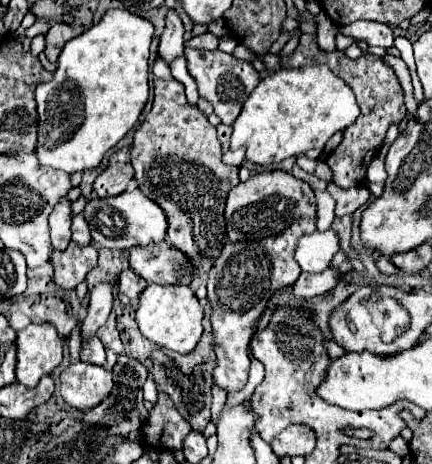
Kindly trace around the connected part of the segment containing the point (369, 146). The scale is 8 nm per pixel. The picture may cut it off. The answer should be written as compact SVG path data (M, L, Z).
M299 33L299 45L295 47L295 51L287 57L283 57L283 67L285 69L297 69L301 65L311 65L311 63L325 63L339 79L343 79L355 93L361 115L359 119L349 125L343 131L343 141L339 143L337 149L333 149L327 157L327 165L331 169L331 181L341 187L341 189L349 189L355 185L361 185L365 179L365 171L369 167L369 163L373 161L373 157L377 155L377 151L381 149L387 129L391 123L401 123L407 115L405 109L405 97L403 97L403 89L399 85L397 75L393 73L393 69L383 61L383 57L377 55L361 55L359 59L347 59L341 51L323 51L319 49L315 35L307 35L307 33Z

